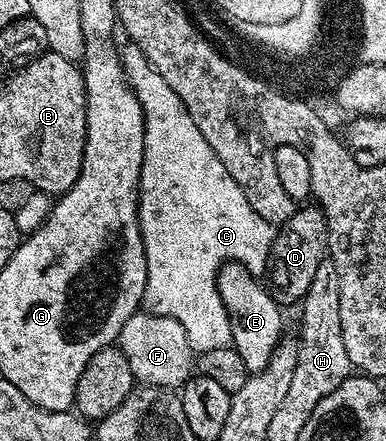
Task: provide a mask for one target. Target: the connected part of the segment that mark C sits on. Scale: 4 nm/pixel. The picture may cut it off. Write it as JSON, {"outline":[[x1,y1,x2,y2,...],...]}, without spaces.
{"outline":[[125,44,120,47,121,65,133,95,139,100,145,117,145,143,143,144,143,168,141,187,137,193,137,223,143,236,143,248,147,252,147,284,144,309,159,316,169,316,183,324,183,332,189,334,189,345,200,352,211,348,223,348,232,343,229,314,217,291,217,274,225,262,238,262,248,270,264,271,269,265,269,253,275,228,243,196,243,188,231,180,231,172,223,168,223,160,211,152,211,144,203,140,203,132,195,128,191,112,175,96,167,80,155,72,155,68,143,56,138,46]]}

